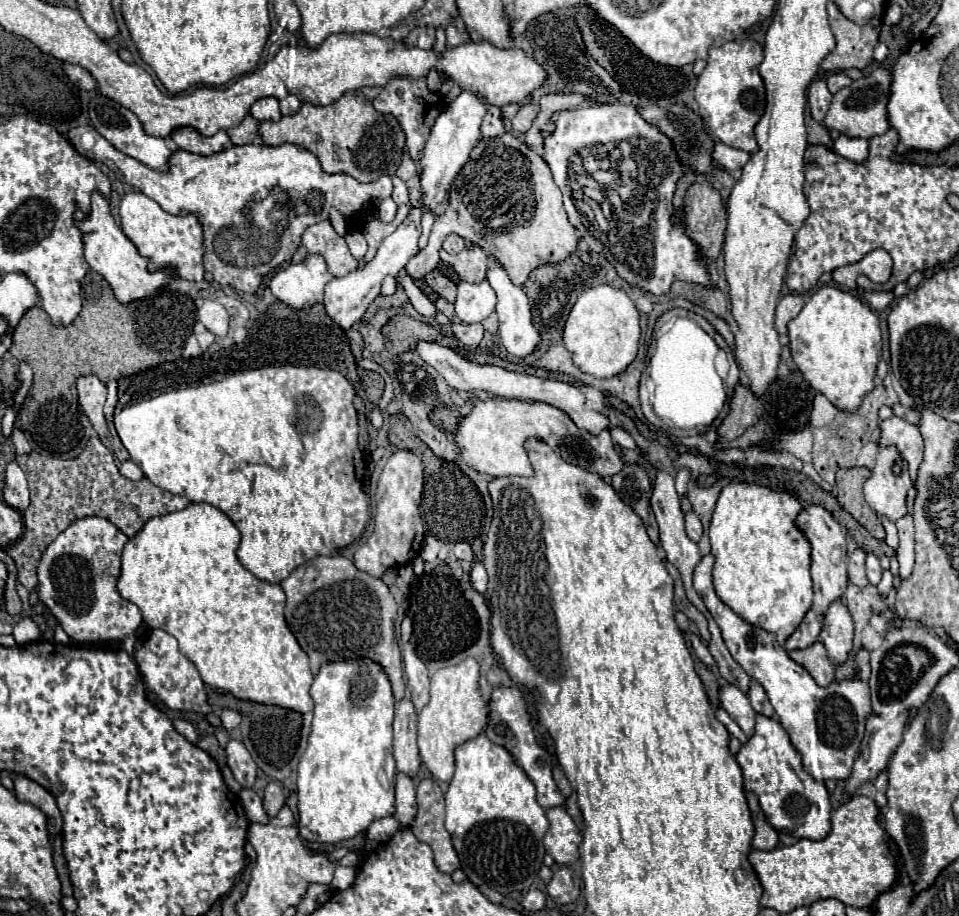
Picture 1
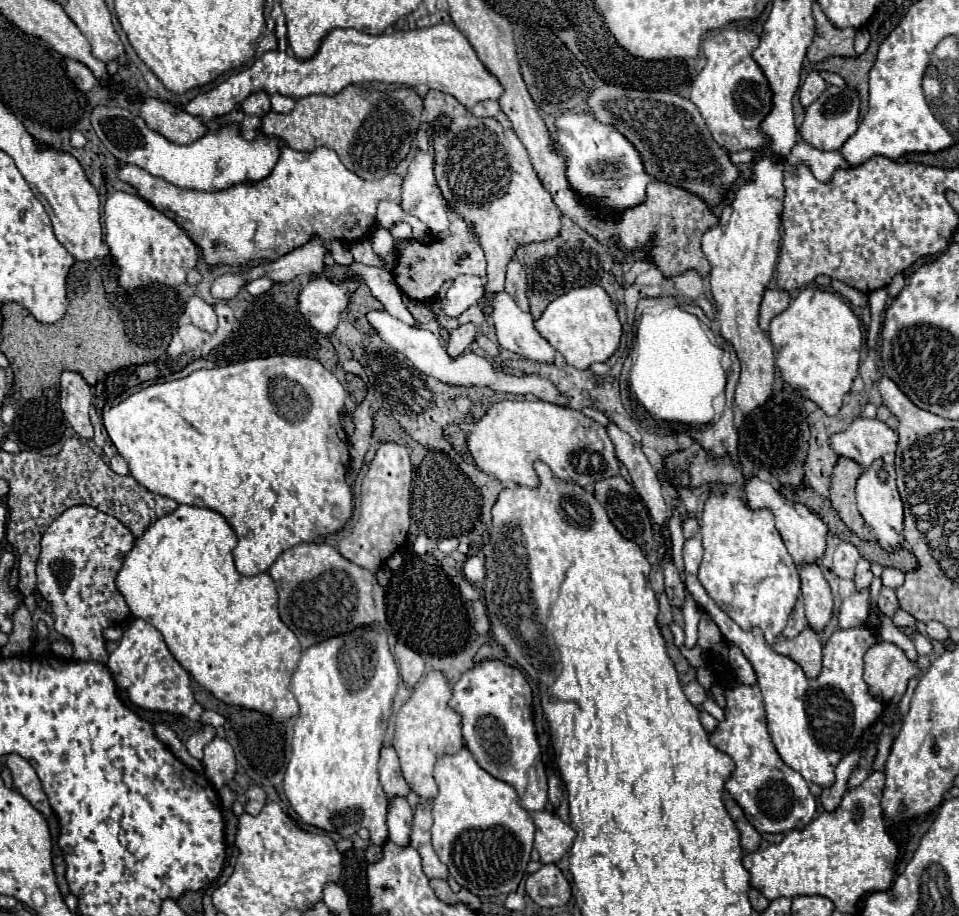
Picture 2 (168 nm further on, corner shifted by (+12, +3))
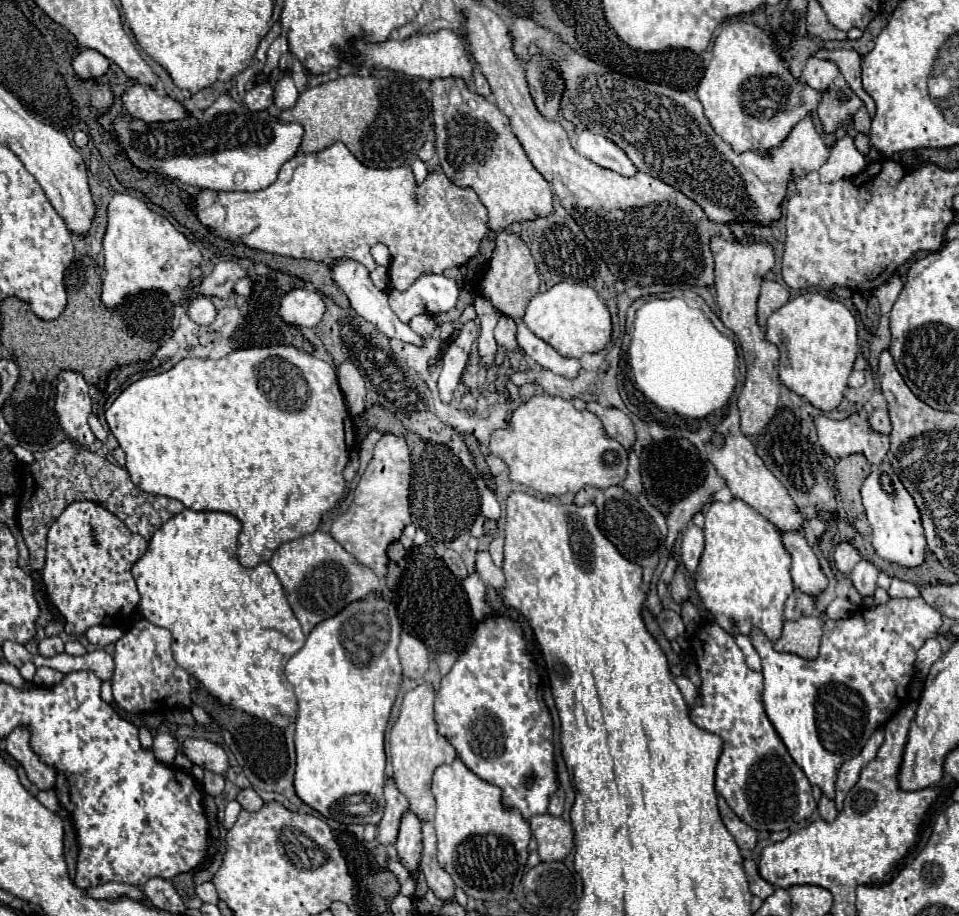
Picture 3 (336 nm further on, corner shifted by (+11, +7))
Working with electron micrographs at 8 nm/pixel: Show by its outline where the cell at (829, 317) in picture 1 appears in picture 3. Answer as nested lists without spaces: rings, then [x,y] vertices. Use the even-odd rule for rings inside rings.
[[[818,292],[792,298],[768,318],[766,340],[780,350],[780,380],[784,386],[822,412],[832,412],[840,404],[860,350],[856,320],[842,302]]]

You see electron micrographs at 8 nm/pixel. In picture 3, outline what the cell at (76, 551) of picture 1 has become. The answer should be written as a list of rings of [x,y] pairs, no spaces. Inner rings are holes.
[[[72,502],[62,516],[52,524],[48,532],[48,548],[46,548],[46,566],[42,570],[42,580],[46,584],[46,592],[52,604],[66,618],[66,632],[70,636],[82,636],[94,624],[121,625],[130,620],[140,594],[136,582],[130,574],[134,562],[148,550],[148,540],[132,534],[114,514],[106,508],[98,508],[94,502]]]

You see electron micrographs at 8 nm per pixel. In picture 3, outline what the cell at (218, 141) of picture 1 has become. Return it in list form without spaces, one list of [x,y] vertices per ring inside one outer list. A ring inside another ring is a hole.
[[[134,84],[126,88],[126,92],[120,96],[122,108],[144,122],[170,122],[170,120],[182,120],[186,118],[186,110],[180,102],[158,96],[150,86]]]

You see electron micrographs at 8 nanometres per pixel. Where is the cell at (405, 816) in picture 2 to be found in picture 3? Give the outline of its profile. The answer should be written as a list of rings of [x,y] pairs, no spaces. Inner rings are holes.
[[[406,812],[402,822],[400,822],[400,832],[396,840],[398,856],[404,868],[414,874],[416,868],[420,866],[420,852],[422,852],[422,832],[420,832],[422,822],[412,814]]]

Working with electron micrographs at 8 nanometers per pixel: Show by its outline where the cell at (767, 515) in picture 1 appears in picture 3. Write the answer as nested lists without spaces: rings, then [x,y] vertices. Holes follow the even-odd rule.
[[[736,498],[728,504],[710,504],[704,538],[706,546],[694,574],[694,586],[716,624],[732,636],[748,636],[752,628],[758,628],[768,640],[778,640],[784,624],[784,602],[794,590],[790,576],[792,558],[782,546],[778,528]]]

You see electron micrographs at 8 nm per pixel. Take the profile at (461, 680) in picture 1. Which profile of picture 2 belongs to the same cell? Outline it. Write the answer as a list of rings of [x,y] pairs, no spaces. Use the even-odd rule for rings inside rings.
[[[431,670],[419,684],[413,688],[411,698],[401,706],[397,714],[397,726],[393,736],[393,746],[401,760],[401,772],[409,786],[419,794],[423,800],[431,800],[437,796],[437,784],[433,778],[433,766],[437,758],[443,754],[457,754],[463,748],[463,732],[461,732],[461,716],[459,712],[451,710],[451,682],[449,678],[439,672]]]

